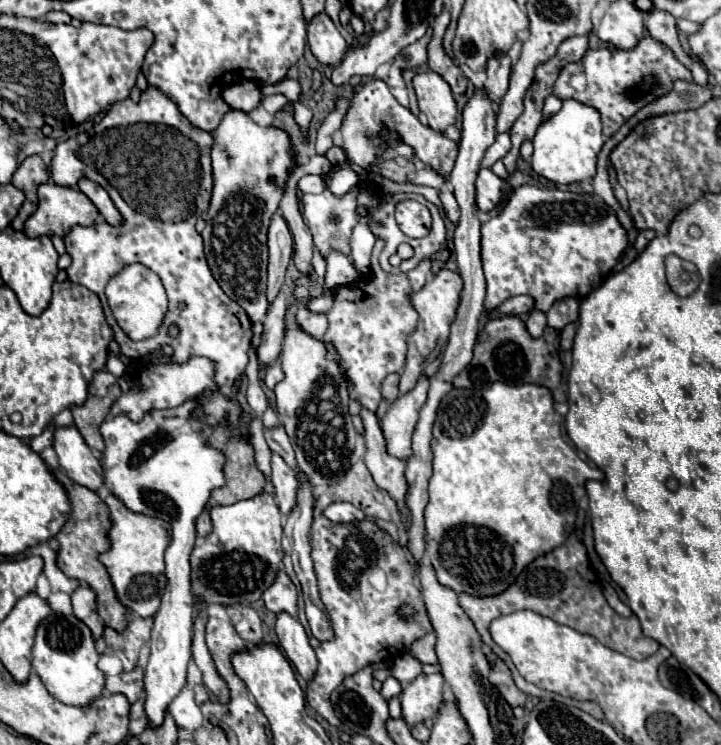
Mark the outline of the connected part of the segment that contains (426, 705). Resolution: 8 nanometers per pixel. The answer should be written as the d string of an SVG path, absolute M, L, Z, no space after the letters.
M419 674L401 694L401 710L407 724L433 718L443 702L443 674Z

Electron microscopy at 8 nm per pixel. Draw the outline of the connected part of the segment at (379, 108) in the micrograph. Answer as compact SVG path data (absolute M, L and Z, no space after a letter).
M371 78L351 100L351 108L343 120L341 126L341 140L343 140L343 150L347 152L347 160L353 164L359 164L361 168L369 170L369 172L377 172L371 162L375 158L375 148L377 148L377 134L381 130L381 124L393 128L399 132L399 136L405 140L405 144L415 148L415 156L419 160L423 160L425 164L429 164L433 170L441 172L441 174L449 174L453 170L455 158L457 158L457 148L459 144L451 138L447 138L443 132L433 130L431 126L423 126L419 122L419 118L405 106L401 106L395 96L391 94L389 86L379 80L379 78Z

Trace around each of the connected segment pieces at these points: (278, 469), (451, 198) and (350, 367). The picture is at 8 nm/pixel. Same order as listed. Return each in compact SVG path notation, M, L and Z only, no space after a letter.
M275 452L271 454L271 470L273 470L271 480L273 480L273 486L275 486L275 500L279 504L281 514L287 514L295 506L295 492L299 488L299 482L295 478L295 472Z
M451 188L441 190L441 192L439 192L439 198L441 198L441 202L443 202L443 210L445 210L447 218L449 218L451 222L457 222L459 216L461 216L461 210L459 210L459 204L457 204L455 194L451 192Z
M377 238L373 248L369 274L361 276L355 284L345 284L333 288L333 308L327 312L329 330L323 340L337 344L341 362L347 376L353 382L353 390L361 406L377 410L381 402L381 382L391 372L401 372L405 366L405 338L417 326L417 312L409 304L409 294L423 288L427 276L431 274L431 260L425 258L413 272L407 274L387 274L379 266L379 254L385 242Z

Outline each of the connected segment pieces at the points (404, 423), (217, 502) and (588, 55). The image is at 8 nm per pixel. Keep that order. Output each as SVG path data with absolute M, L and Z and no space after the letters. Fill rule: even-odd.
M423 374L415 388L407 394L401 394L381 420L381 428L391 456L397 456L401 460L407 460L411 456L411 436L419 420L419 410L427 400L427 390L429 376Z
M245 414L245 416L243 416L243 424L241 424L243 430L239 430L239 428L229 428L229 426L221 424L219 428L213 428L211 434L207 436L207 444L213 446L213 448L217 448L217 450L221 450L221 452L225 454L223 474L225 474L225 480L227 480L227 482L225 482L225 486L221 486L221 488L217 488L217 490L211 492L211 498L209 498L205 510L201 512L201 516L199 516L197 522L195 522L195 526L197 526L197 536L207 536L207 534L211 532L209 512L211 512L213 506L229 506L229 504L235 504L235 502L239 502L239 500L249 500L249 498L257 496L257 494L265 488L265 478L263 478L263 474L257 470L257 466L255 466L253 446L249 444L249 438L247 438L247 434L249 434L247 424L249 424L249 416Z
M645 36L639 40L639 44L633 50L619 50L619 48L587 50L579 62L567 64L561 70L557 82L553 84L553 96L557 96L559 100L575 98L597 108L601 114L603 134L611 136L639 108L649 104L653 98L669 92L669 88L673 86L673 80L677 78L691 80L691 72L675 58L675 54L663 42L651 36ZM575 76L581 76L585 84L583 90L573 88L571 78Z

